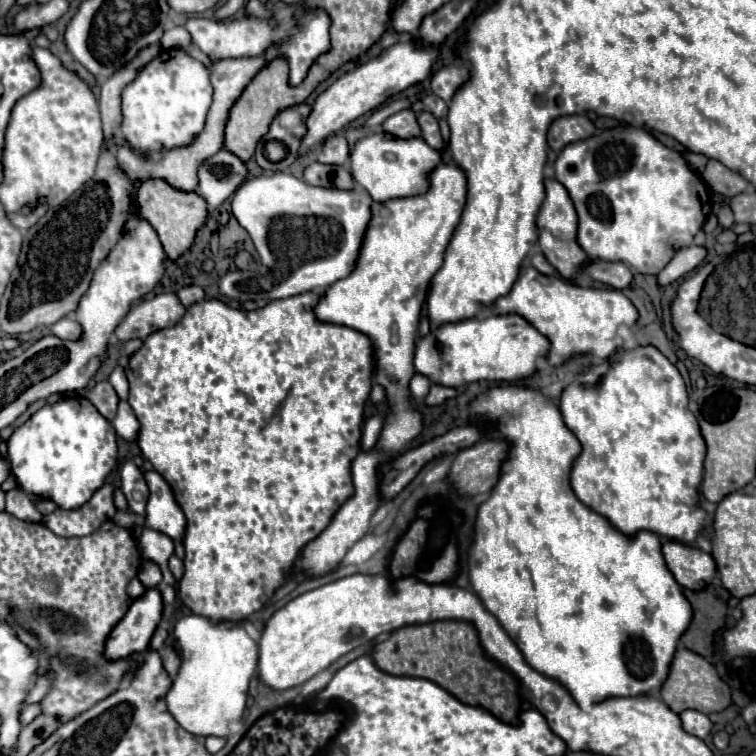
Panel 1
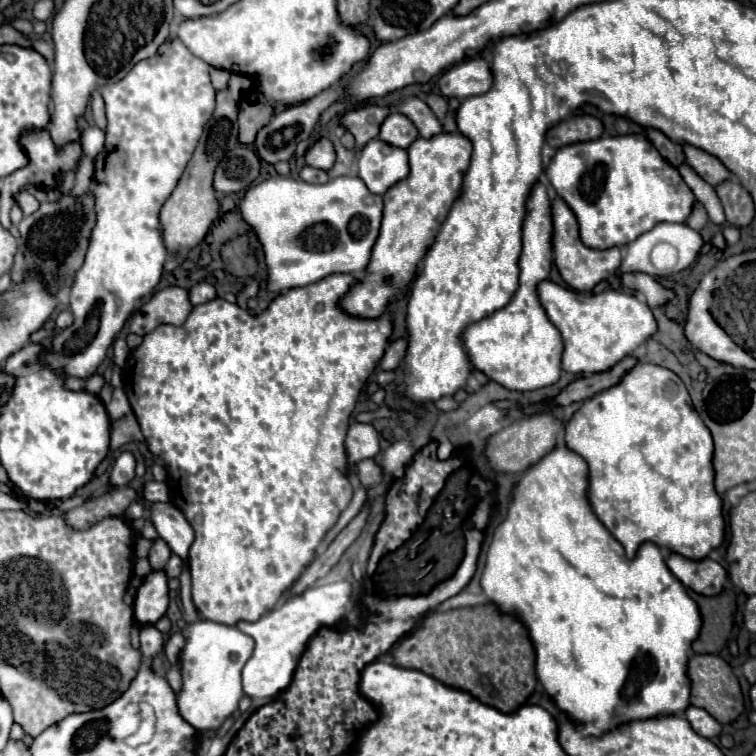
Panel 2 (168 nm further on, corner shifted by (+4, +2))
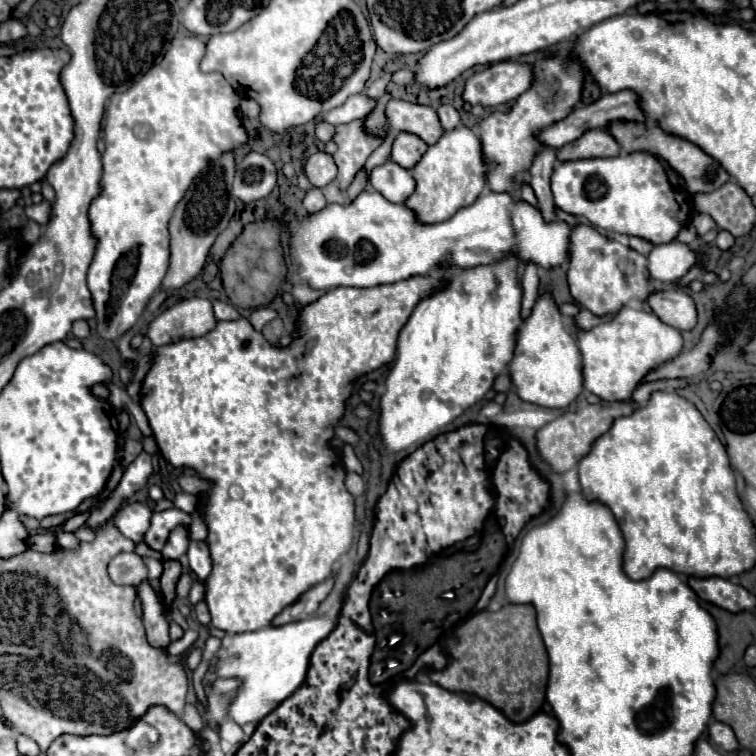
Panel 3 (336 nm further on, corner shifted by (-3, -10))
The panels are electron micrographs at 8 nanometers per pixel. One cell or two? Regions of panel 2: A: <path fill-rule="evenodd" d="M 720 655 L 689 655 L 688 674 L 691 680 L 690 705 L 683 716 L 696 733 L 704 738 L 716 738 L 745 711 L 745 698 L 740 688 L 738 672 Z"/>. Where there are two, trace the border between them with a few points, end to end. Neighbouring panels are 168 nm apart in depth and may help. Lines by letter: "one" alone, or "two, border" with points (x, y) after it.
A: two, border (691, 705), (702, 707), (725, 726)

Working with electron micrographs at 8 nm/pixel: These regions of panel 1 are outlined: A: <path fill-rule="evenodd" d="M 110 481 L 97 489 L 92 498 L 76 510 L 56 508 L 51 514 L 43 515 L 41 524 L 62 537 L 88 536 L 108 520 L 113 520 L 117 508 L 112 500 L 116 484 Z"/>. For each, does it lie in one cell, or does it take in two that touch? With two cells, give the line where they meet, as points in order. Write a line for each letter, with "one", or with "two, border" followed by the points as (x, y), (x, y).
A: one

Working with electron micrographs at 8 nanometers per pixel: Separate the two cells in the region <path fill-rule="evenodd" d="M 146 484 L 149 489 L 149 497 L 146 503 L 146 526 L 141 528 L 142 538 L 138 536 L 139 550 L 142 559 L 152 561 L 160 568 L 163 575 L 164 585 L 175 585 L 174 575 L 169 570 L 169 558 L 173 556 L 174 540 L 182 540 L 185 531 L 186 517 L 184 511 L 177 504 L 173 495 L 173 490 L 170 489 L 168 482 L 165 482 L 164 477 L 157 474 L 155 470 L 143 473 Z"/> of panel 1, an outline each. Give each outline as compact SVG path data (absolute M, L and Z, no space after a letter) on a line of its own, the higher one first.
M155 470L143 473L149 489L146 503L145 524L155 531L162 532L172 540L182 540L185 531L186 517L184 511L177 504L164 477Z
M141 528L142 538L138 536L139 550L142 559L152 561L160 568L164 585L175 585L174 575L169 570L169 558L173 556L174 544L172 538L149 528Z

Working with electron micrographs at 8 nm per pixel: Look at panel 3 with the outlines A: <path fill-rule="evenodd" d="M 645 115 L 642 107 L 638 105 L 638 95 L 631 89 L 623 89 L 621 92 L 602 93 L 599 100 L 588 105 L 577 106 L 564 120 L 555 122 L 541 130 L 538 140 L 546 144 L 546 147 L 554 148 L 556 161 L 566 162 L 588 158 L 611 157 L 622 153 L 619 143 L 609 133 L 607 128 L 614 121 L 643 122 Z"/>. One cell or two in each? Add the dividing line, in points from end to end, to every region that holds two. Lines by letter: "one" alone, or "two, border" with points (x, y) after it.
A: two, border (606, 128), (594, 127), (587, 129), (576, 139), (564, 143), (555, 150)

